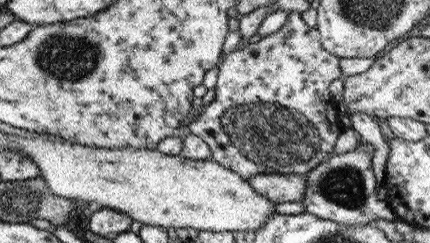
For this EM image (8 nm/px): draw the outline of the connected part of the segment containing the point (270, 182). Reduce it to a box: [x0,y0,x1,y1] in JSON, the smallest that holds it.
[247,174,308,203]

